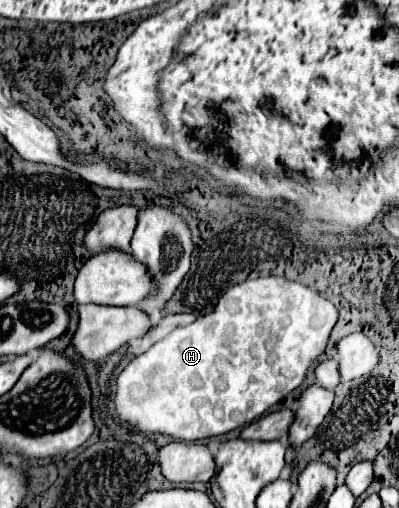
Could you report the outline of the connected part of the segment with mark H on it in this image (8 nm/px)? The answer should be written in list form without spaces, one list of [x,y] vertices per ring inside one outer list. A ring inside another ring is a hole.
[[[257,277],[257,279],[245,281],[245,283],[237,283],[231,289],[227,289],[227,293],[219,299],[219,303],[215,305],[215,309],[211,313],[199,317],[195,323],[191,323],[187,327],[179,327],[179,329],[171,331],[165,339],[155,343],[143,355],[135,357],[121,371],[121,375],[117,377],[117,395],[115,395],[117,417],[123,423],[135,427],[141,433],[145,433],[145,431],[147,433],[165,433],[165,435],[171,435],[171,437],[181,439],[181,441],[199,441],[199,439],[205,439],[205,437],[215,437],[215,435],[229,433],[237,427],[245,427],[251,421],[255,421],[257,417],[261,417],[269,407],[283,401],[291,391],[295,391],[303,383],[309,367],[319,359],[319,355],[325,353],[329,333],[335,327],[337,319],[339,319],[339,313],[337,313],[337,307],[331,301],[327,301],[323,295],[319,295],[317,291],[313,291],[313,289],[309,289],[309,287],[305,287],[297,281],[289,281],[285,277]]]

